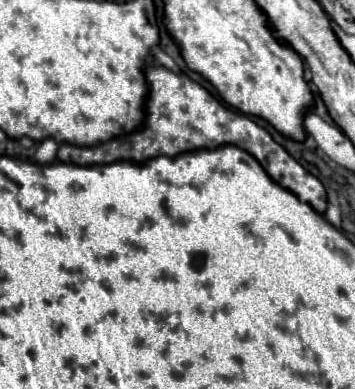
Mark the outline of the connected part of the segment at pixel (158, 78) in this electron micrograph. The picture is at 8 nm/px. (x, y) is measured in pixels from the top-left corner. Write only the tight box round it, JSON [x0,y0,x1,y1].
[58,65,326,211]

